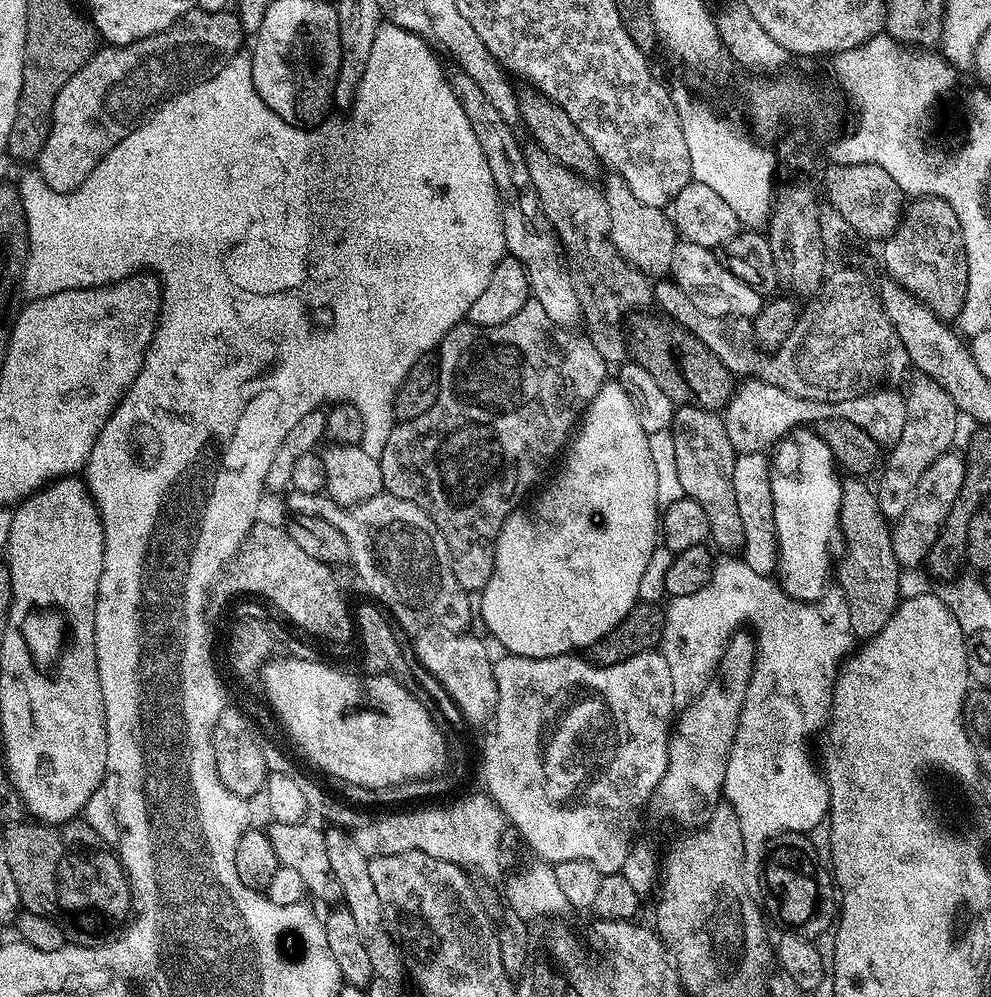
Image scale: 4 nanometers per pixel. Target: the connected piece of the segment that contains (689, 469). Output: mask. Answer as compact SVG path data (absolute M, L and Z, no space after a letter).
M682 404L675 409L670 431L678 462L678 482L682 482L685 497L702 506L706 522L710 522L711 543L720 547L721 553L739 553L744 547L744 531L738 501L734 499L734 462L738 453L730 442L730 434L726 434L723 415L711 408Z

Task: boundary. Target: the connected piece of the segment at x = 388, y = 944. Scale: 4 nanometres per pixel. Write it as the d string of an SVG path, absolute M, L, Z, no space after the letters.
M329 827L324 832L324 841L328 870L340 884L343 907L350 910L355 924L358 925L358 935L362 937L362 946L366 946L366 955L370 958L373 977L399 981L400 972L402 976L406 964L397 941L384 923L382 906L378 902L378 894L374 891L374 882L370 879L369 857L365 856L364 851L356 845L355 839L347 831L337 827Z

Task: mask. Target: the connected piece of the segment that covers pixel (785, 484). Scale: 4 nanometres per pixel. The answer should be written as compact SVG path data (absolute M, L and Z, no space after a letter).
M797 430L787 433L775 445L770 456L770 471L779 583L789 597L816 602L825 595L830 584L828 547L839 545L842 540L840 504L844 486L838 463L815 431Z

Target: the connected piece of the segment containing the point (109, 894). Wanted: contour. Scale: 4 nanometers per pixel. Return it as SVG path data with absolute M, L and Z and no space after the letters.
M87 819L67 820L65 824L44 823L44 830L52 830L58 836L60 854L58 854L58 860L56 860L56 866L52 872L54 878L48 880L48 886L52 886L52 892L42 892L42 896L44 894L52 896L48 900L50 908L40 906L40 908L34 909L33 913L49 916L50 910L54 906L54 921L63 927L65 933L75 943L82 944L85 948L94 948L97 944L107 944L129 923L132 912L132 888L128 884L128 875L124 873L124 867L120 864L120 857L88 825Z

